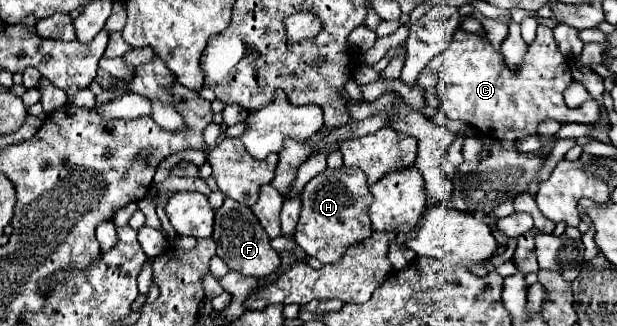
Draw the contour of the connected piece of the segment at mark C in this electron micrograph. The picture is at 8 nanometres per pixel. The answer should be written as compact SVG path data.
M538 26L538 34L536 40L530 44L528 54L522 62L520 70L512 70L504 58L500 56L500 52L486 40L480 38L476 34L468 34L464 30L456 30L456 34L452 36L452 42L448 44L448 48L444 52L440 52L430 64L428 70L438 78L438 100L440 100L440 112L450 118L450 120L462 120L468 126L472 126L474 130L478 130L484 136L492 136L496 140L510 140L516 142L528 134L536 134L536 126L542 120L556 120L560 124L566 122L578 122L578 124L598 124L600 122L600 106L596 102L586 102L584 106L578 108L568 108L564 104L564 96L562 92L566 90L574 79L569 73L568 59L564 56L556 46L554 38L552 38L552 28L548 26Z

